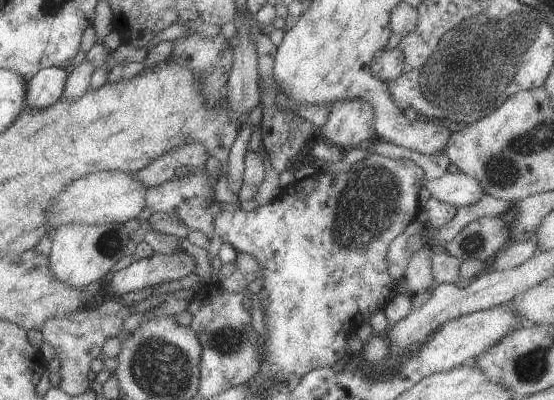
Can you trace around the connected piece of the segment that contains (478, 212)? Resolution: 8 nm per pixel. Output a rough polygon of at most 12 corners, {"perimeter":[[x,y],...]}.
{"perimeter":[[483,194],[456,216],[429,231],[429,244],[450,242],[466,225],[511,213],[512,202]]}

